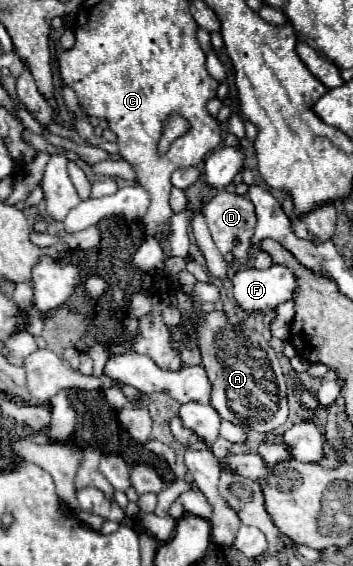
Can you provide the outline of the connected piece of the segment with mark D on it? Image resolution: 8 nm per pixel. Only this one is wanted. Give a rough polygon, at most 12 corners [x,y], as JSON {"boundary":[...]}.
{"boundary":[[220,190],[202,214],[222,254],[246,262],[256,224],[246,196]]}

